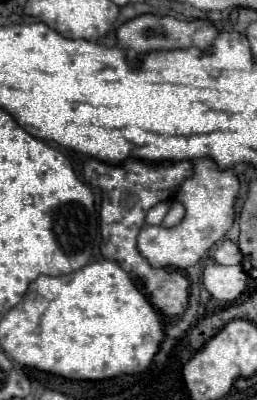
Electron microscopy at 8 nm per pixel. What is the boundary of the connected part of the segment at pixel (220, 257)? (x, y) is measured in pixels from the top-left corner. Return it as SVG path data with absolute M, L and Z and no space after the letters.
M223 241L215 251L215 261L219 265L239 265L241 263L241 251L235 243Z

